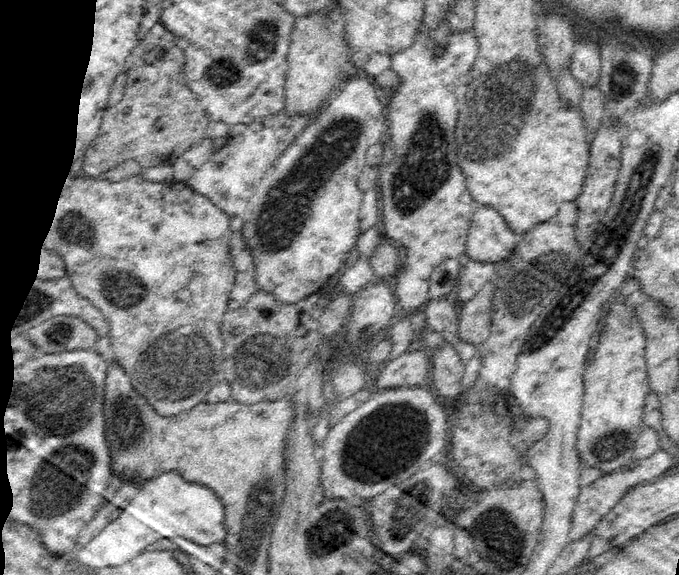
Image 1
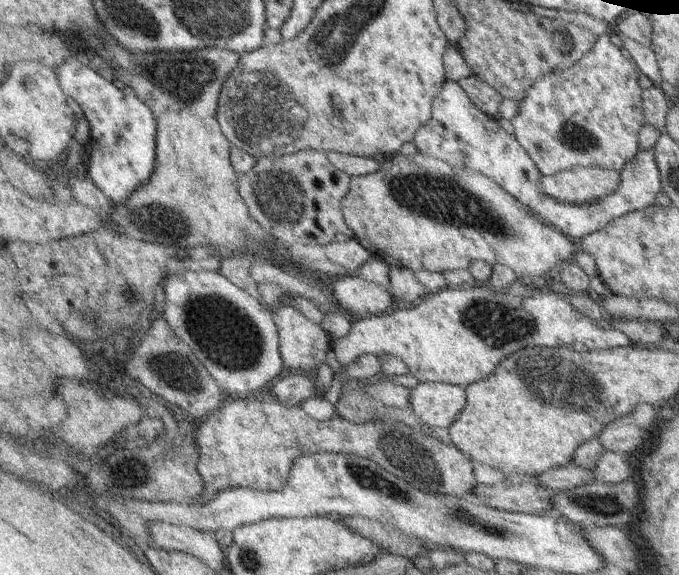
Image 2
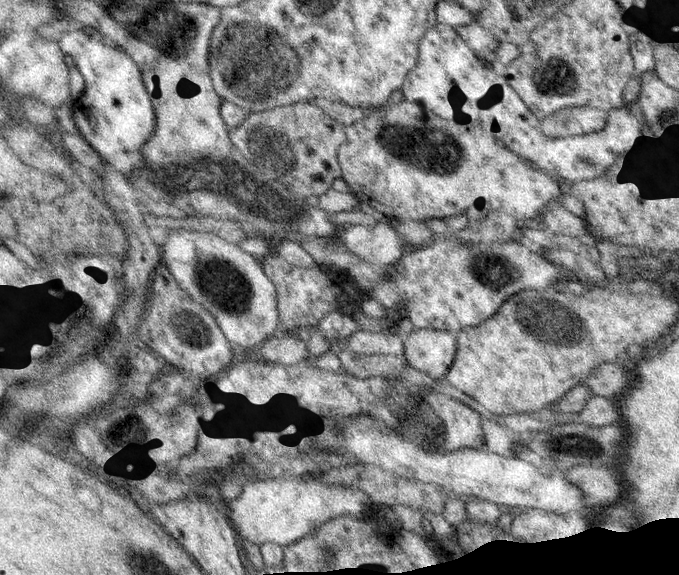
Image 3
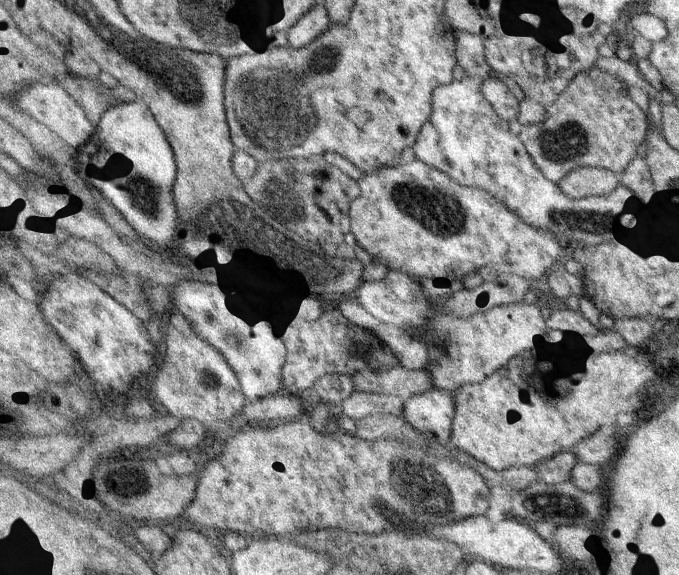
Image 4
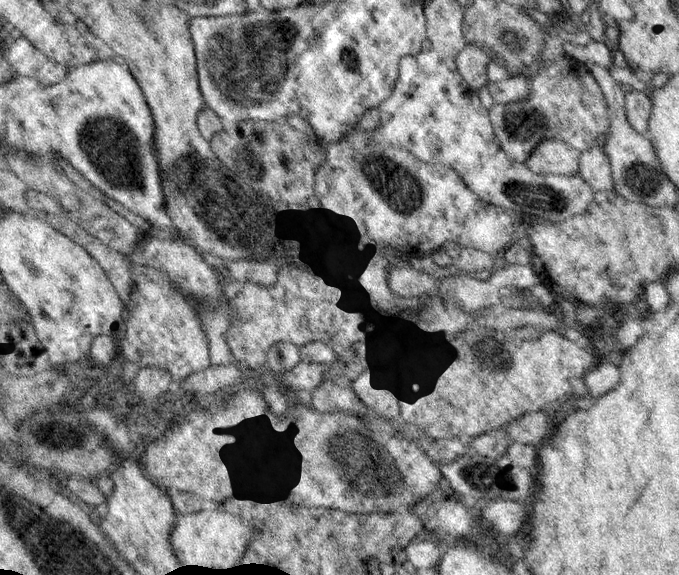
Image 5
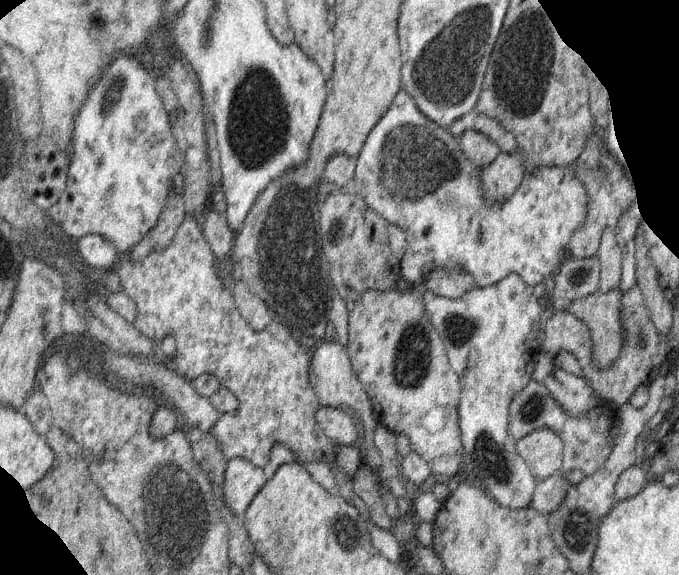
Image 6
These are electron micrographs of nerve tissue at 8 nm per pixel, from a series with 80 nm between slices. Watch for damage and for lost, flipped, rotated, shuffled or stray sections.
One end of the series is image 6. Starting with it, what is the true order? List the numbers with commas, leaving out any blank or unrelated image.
6, 5, 4, 3, 2, 1

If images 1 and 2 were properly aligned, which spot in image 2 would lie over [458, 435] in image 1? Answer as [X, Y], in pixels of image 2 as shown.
[240, 399]

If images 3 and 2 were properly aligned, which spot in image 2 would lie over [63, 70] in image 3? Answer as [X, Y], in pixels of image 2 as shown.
[75, 114]

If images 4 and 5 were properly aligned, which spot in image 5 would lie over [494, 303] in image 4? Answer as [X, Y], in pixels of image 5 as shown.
[449, 274]

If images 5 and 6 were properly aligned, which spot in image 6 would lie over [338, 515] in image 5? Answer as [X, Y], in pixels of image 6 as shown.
[129, 524]

